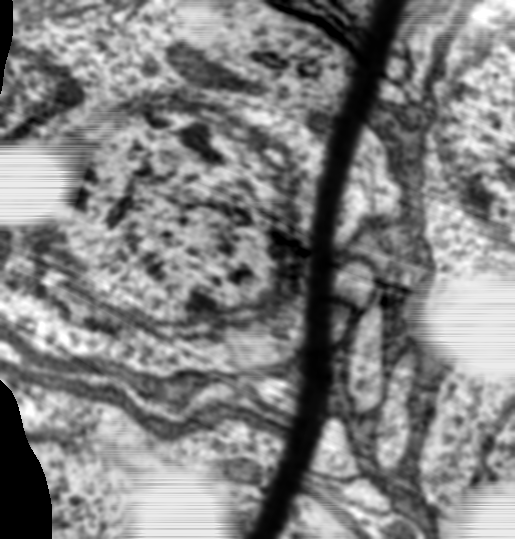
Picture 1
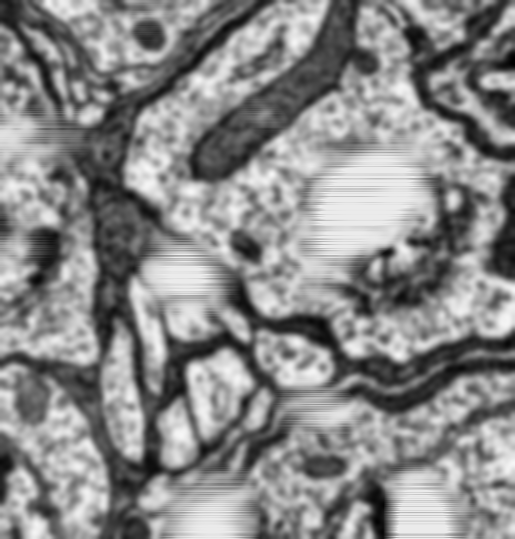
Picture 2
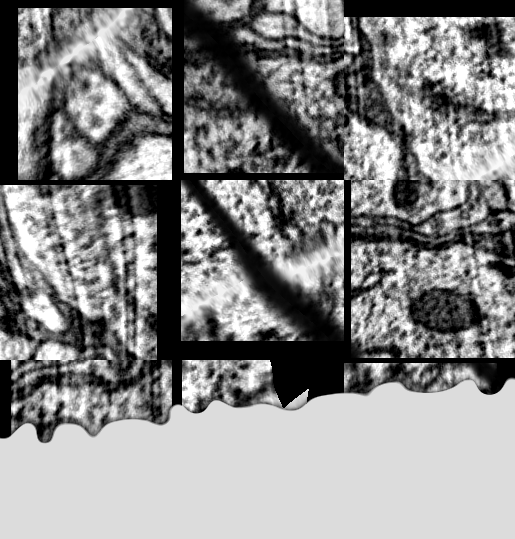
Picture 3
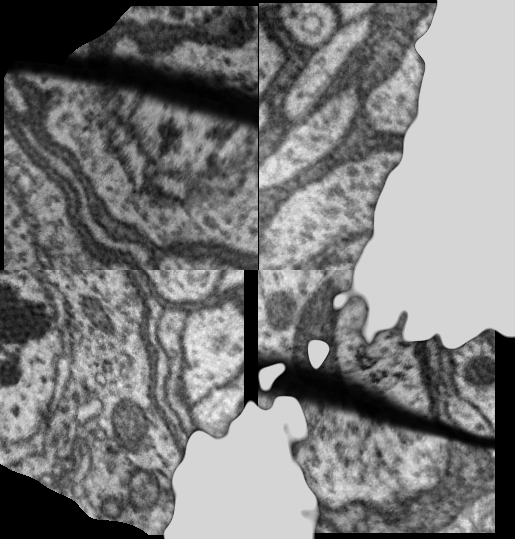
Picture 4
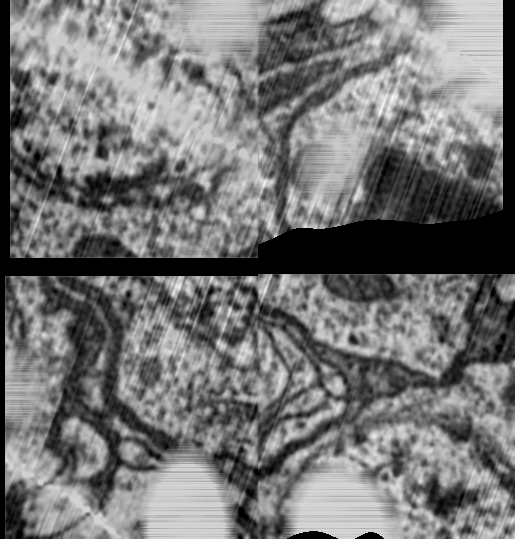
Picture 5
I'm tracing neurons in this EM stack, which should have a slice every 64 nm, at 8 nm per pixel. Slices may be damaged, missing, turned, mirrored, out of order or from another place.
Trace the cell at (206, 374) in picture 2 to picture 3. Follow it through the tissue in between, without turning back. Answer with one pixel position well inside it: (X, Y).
(153, 166)

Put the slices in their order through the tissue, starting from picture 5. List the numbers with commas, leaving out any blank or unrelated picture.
5, 3, 1, 4, 2

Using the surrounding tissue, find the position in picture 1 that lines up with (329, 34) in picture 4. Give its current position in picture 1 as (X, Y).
(356, 310)

